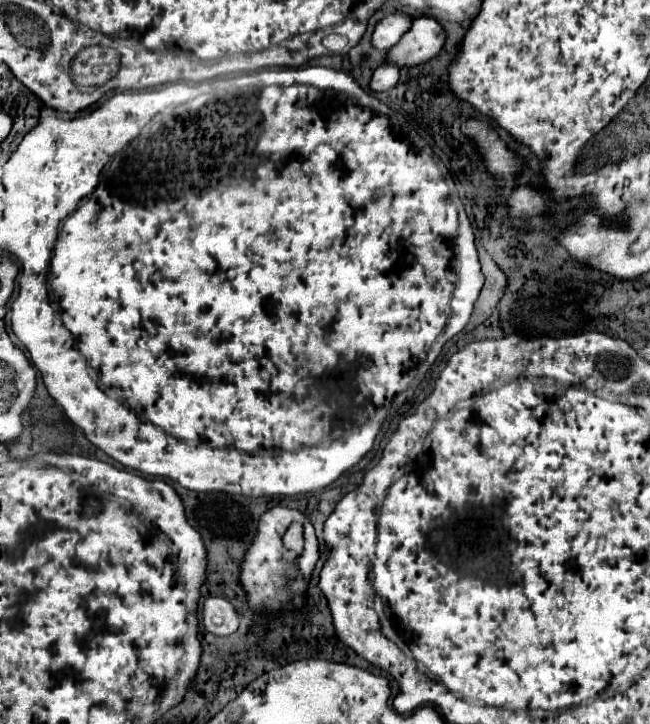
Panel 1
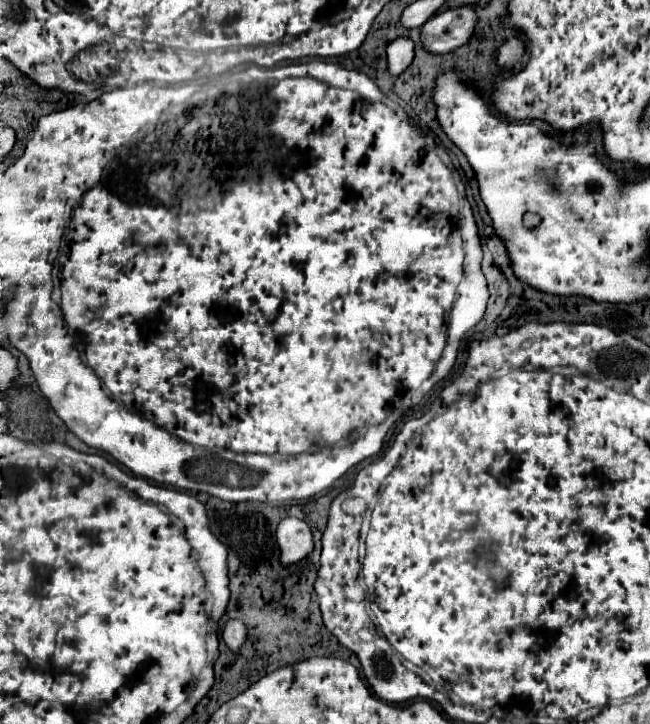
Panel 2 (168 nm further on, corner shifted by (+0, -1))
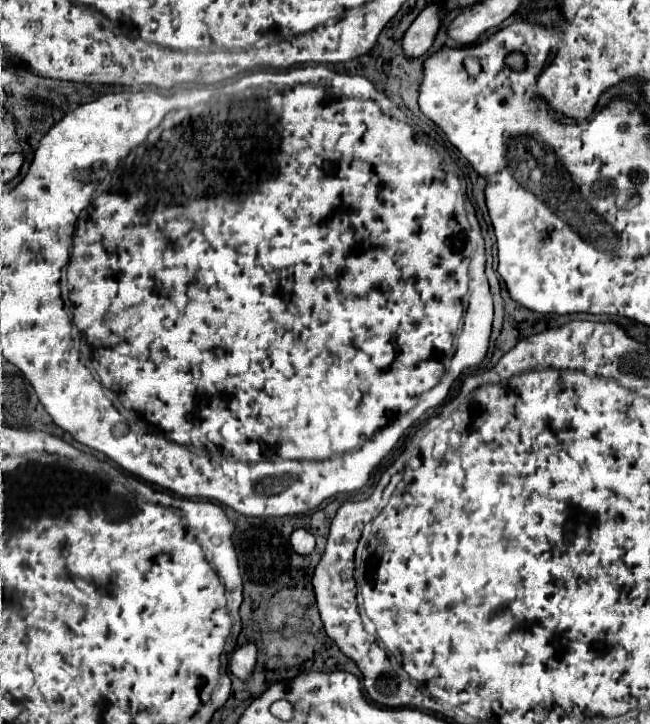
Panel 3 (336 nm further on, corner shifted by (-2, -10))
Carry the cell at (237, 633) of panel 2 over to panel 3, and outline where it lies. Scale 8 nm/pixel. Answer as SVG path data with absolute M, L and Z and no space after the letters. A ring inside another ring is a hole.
M247 643L231 653L231 673L241 681L253 675L255 663L257 663L257 647L253 643Z

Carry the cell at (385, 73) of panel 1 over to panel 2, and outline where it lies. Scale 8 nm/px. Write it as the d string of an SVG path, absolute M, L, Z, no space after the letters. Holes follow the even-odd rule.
M399 38L387 46L387 62L389 62L389 74L401 76L405 68L413 60L413 42L407 38Z

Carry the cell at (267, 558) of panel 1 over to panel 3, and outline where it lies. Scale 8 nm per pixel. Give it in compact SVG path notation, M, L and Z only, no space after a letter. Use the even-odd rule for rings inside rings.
M297 529L291 535L291 545L299 555L309 555L315 549L315 537L307 529Z

